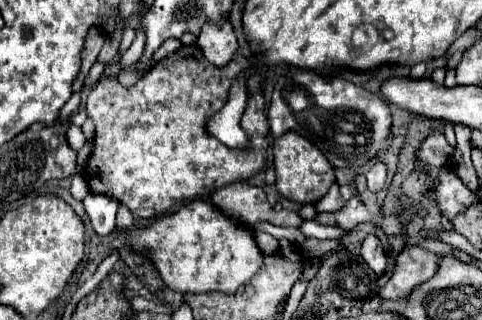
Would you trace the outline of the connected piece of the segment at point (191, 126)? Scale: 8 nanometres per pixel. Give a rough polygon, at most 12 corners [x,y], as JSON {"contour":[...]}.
{"contour":[[196,44],[130,88],[102,78],[84,168],[136,218],[254,176],[266,162],[260,76],[232,150],[206,132],[236,52]]}

